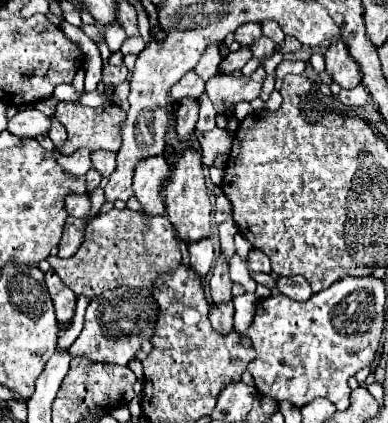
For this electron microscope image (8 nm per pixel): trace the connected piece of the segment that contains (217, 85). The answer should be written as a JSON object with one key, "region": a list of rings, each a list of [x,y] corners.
{"region":[[[259,66],[249,78],[215,74],[211,80],[205,82],[205,94],[209,94],[215,110],[219,114],[223,114],[243,100],[247,100],[247,102],[255,100],[259,96],[263,78],[265,78],[263,66]]]}

